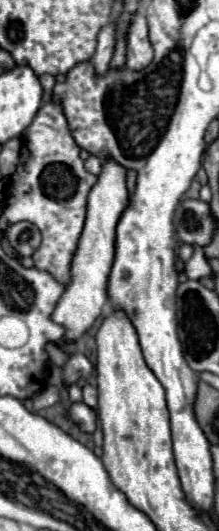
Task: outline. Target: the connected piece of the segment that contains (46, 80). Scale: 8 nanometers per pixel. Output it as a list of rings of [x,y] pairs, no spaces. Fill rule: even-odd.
[[[44,74],[44,75],[40,76],[39,79],[40,79],[40,83],[44,90],[42,102],[46,103],[51,98],[52,89],[53,89],[54,85],[56,84],[56,78],[53,75]]]

